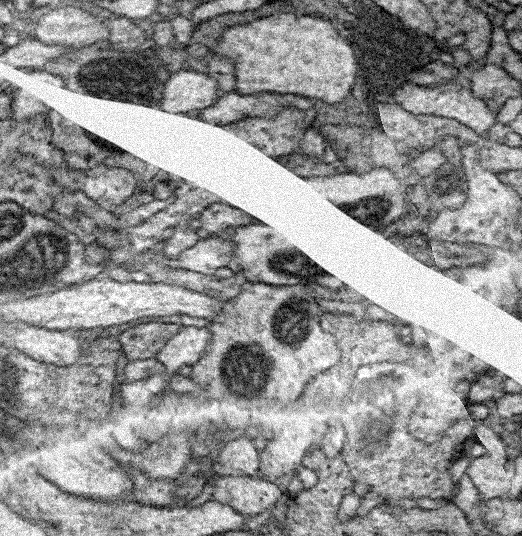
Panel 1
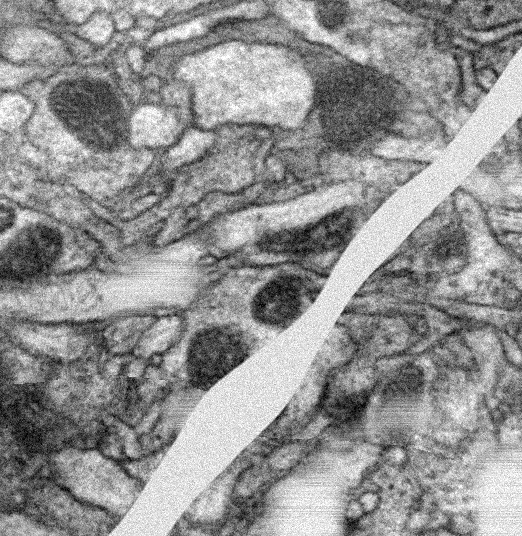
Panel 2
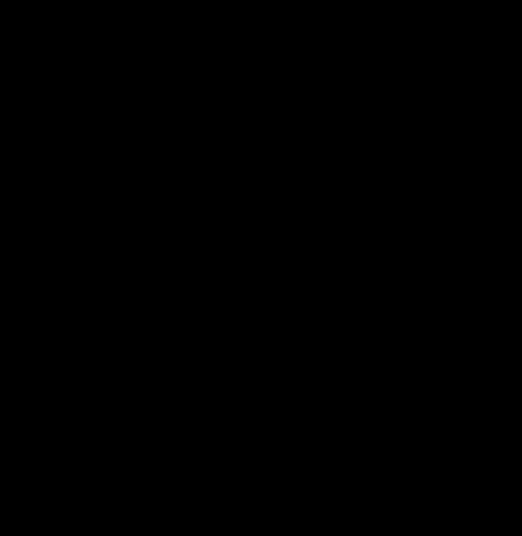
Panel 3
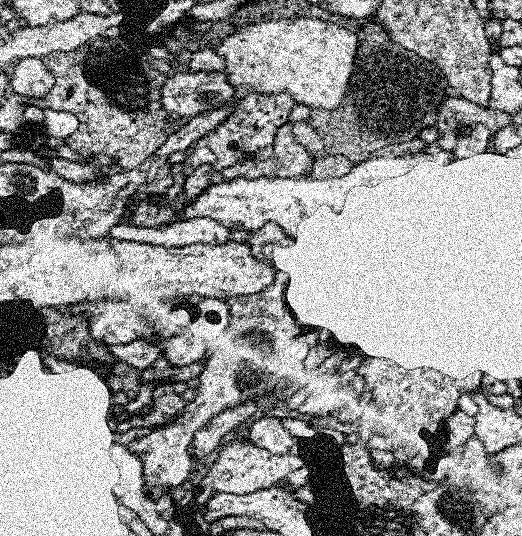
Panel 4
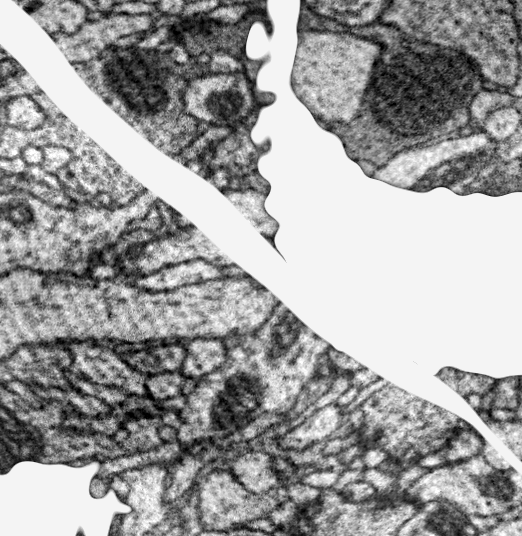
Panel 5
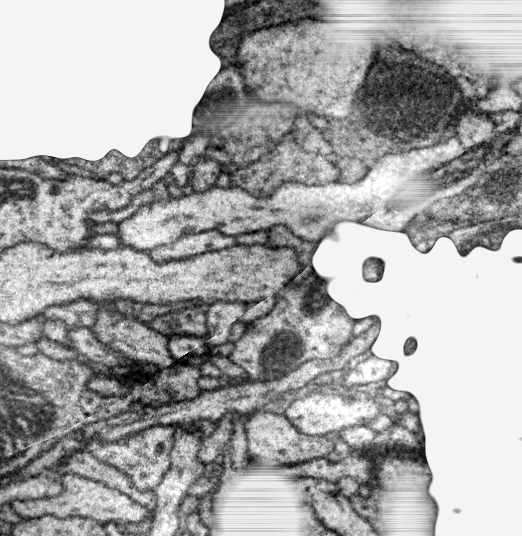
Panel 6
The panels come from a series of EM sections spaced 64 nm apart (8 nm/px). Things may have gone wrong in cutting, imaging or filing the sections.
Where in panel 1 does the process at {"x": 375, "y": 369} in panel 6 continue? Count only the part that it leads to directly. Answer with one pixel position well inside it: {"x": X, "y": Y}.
{"x": 289, "y": 444}

